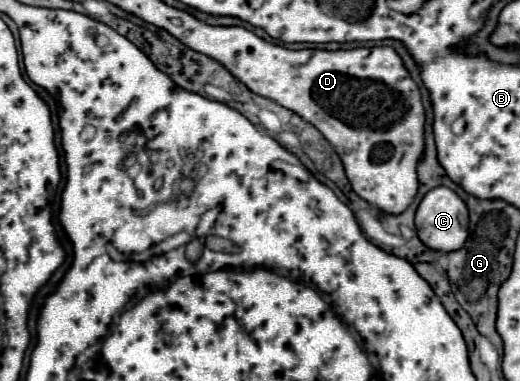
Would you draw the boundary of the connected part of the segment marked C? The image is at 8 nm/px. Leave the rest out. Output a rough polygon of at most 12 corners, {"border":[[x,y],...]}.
{"border":[[434,187],[416,211],[420,241],[456,251],[468,237],[466,203]]}

